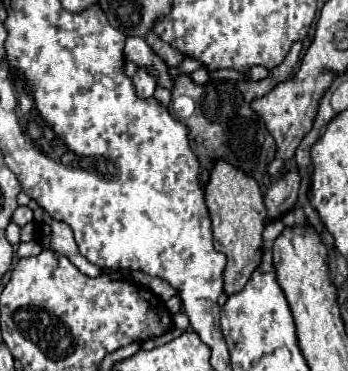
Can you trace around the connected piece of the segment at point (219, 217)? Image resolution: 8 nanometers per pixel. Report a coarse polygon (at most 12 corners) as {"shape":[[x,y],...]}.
{"shape":[[224,161],[204,197],[224,293],[262,263],[266,207],[258,183]]}

